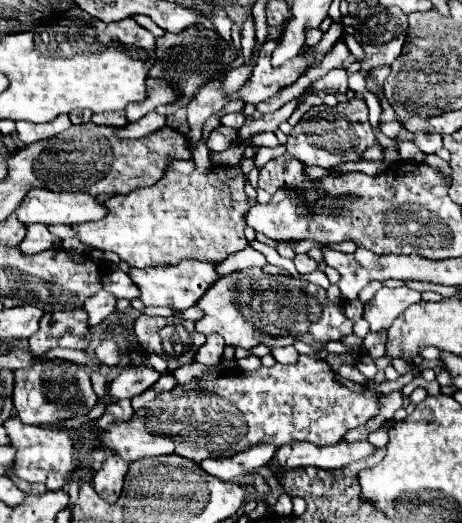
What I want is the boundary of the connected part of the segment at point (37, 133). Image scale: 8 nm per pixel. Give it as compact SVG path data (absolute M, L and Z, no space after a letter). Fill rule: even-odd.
M60 115L60 117L56 117L54 121L44 123L44 125L36 125L36 123L28 123L28 121L16 121L18 137L20 137L20 141L26 143L26 145L30 145L30 143L34 143L34 141L40 141L40 139L54 137L54 135L66 131L68 127L72 127L68 115Z

